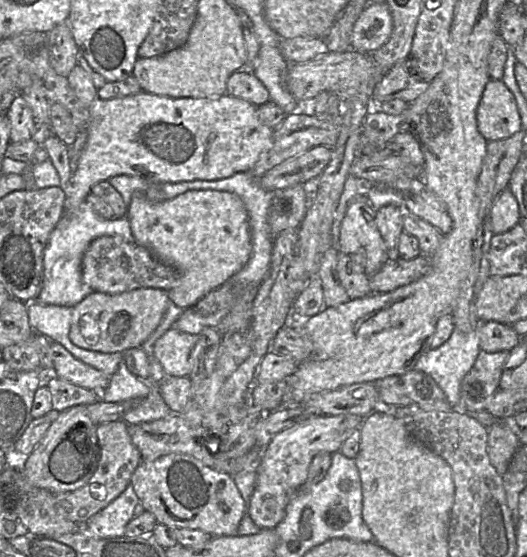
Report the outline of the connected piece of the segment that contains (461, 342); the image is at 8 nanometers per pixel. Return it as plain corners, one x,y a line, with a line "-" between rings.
454,327
448,340
437,348
428,349
420,356
414,369
431,376
445,393
454,410
460,408
460,388
464,376
473,367
480,352
478,330
464,333

